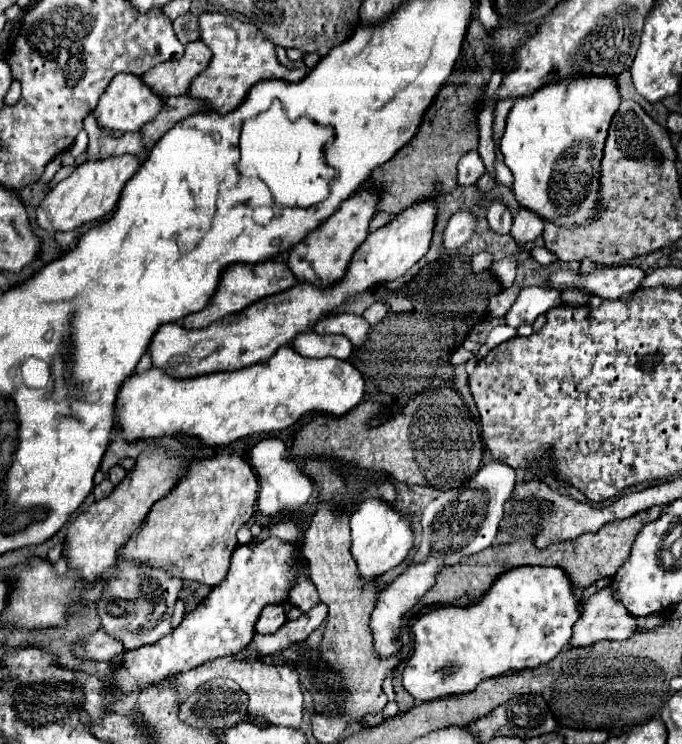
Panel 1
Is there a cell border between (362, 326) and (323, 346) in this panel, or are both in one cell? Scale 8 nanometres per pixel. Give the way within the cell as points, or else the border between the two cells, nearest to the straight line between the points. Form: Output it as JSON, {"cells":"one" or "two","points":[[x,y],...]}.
{"cells":"two","points":[[313,329],[318,335],[321,336],[331,334],[345,335],[346,337],[350,338],[350,341],[352,341],[352,345],[356,349]]}

